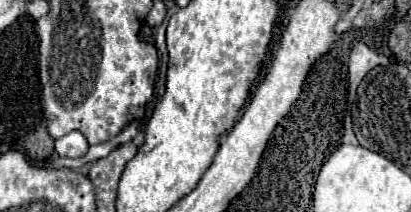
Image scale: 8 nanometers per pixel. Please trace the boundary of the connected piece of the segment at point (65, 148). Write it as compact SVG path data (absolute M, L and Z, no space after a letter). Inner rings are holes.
M69 132L63 138L55 140L55 152L69 158L81 158L89 150L89 144L81 132Z

